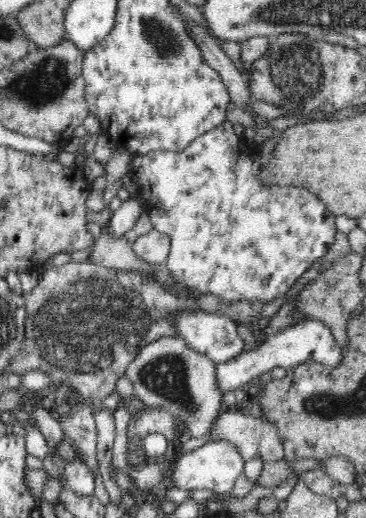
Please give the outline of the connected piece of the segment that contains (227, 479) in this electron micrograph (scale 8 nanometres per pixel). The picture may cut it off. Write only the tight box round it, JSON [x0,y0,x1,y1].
[170,439,244,493]

